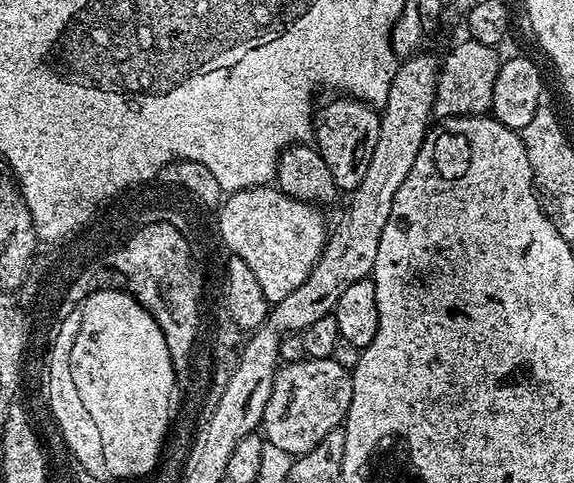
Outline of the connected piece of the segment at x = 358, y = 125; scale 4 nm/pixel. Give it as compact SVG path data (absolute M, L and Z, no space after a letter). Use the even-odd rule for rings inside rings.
M335 98L323 109L316 111L313 116L313 144L319 149L321 158L329 166L329 174L333 174L333 182L344 193L351 193L357 186L361 186L361 178L369 170L369 161L373 158L373 146L377 146L380 113L372 105L359 98Z

